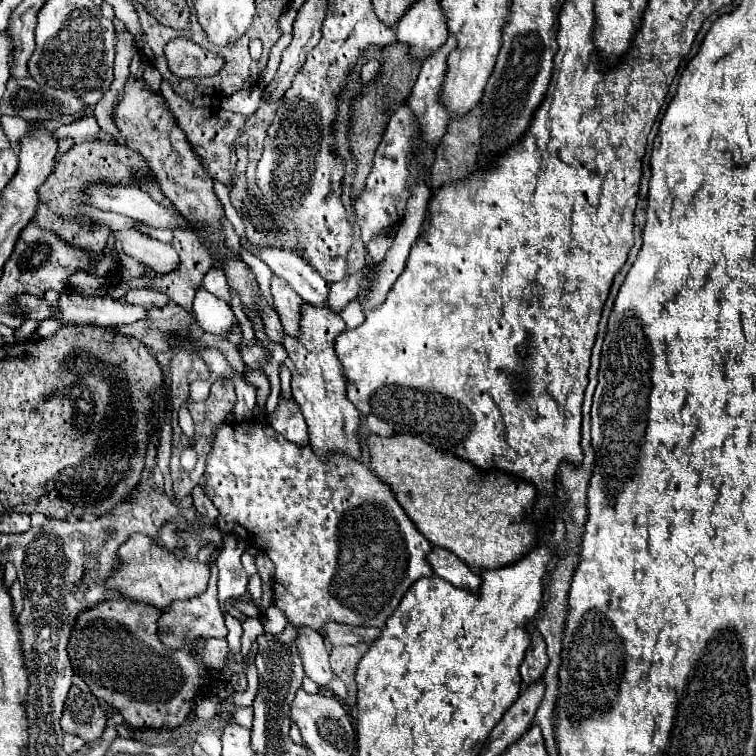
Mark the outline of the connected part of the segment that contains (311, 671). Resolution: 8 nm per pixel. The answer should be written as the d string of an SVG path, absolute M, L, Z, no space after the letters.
M297 627L295 645L305 669L305 675L311 677L317 685L327 685L335 675L329 667L329 649L325 639L311 627Z

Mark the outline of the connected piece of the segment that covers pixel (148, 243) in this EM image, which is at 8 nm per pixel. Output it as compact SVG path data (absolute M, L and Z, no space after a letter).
M121 231L117 239L123 241L123 251L127 255L151 267L155 275L167 275L179 269L179 255L171 245L165 245L157 239L149 239L135 231Z

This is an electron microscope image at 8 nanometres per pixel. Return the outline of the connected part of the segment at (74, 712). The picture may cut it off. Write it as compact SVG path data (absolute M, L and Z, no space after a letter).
M71 685L69 695L65 699L61 729L65 733L79 735L83 741L95 741L101 737L105 729L107 717L99 707L97 697L93 693L81 691L77 685Z

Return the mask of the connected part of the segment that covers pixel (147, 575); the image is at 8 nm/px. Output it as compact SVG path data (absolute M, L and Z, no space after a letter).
M141 533L131 535L127 543L121 545L119 557L123 561L121 571L107 581L107 587L113 591L121 591L133 601L143 601L159 609L165 609L175 599L193 599L205 593L211 575L209 563L199 563L197 559L165 551L163 547L159 547L159 543Z

